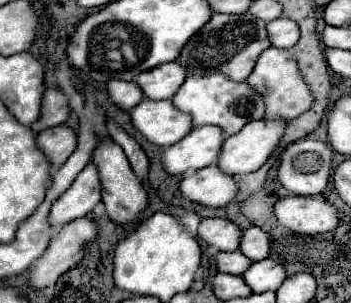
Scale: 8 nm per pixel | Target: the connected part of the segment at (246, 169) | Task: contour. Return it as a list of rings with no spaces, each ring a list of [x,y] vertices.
[[[253,120],[223,142],[219,168],[231,176],[243,176],[261,168],[277,148],[289,120]]]

